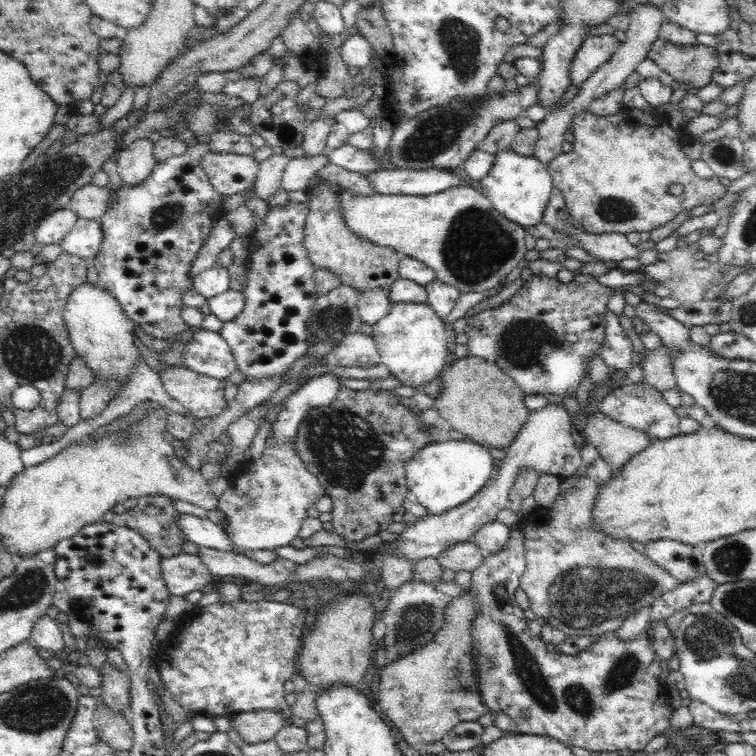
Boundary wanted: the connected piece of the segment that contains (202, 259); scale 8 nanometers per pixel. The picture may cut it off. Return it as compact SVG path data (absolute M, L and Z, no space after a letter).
M224 214L220 220L214 223L212 232L206 240L206 244L200 250L200 256L196 258L194 266L192 266L192 277L201 274L205 269L213 268L218 264L220 253L230 247L230 244L236 237L233 225Z

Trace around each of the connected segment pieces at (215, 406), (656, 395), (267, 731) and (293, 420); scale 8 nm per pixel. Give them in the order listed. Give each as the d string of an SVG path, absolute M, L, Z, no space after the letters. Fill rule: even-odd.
M180 367L165 370L161 374L161 381L166 394L182 405L182 408L186 409L186 412L192 414L196 419L212 418L227 409L229 401L224 397L224 390L227 384L226 379L215 379L186 367Z
M644 380L637 385L628 383L608 393L602 399L600 411L624 426L631 426L645 432L651 440L664 440L664 438L680 434L678 423L681 418L674 413L674 406L666 403L662 393L646 384Z
M268 709L242 712L236 718L238 734L248 744L271 740L284 726L290 724L280 713Z
M328 372L308 380L283 400L282 411L271 429L273 436L282 443L292 440L305 414L316 407L330 406L341 388L340 377Z

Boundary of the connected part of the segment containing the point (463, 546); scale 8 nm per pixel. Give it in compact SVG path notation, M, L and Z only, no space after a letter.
M472 539L464 542L454 542L454 546L444 548L437 556L437 561L442 568L450 568L454 572L458 570L468 570L472 572L480 566L484 555L480 547Z

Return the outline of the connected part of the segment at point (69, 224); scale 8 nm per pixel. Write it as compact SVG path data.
M69 206L46 216L36 224L34 237L36 237L37 244L40 247L46 244L59 244L76 222L77 215Z

